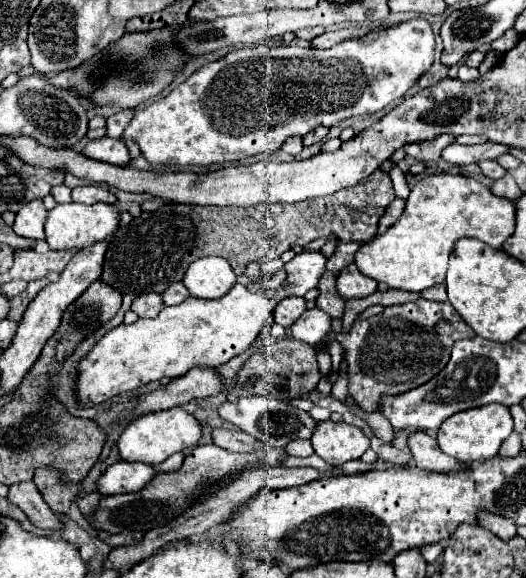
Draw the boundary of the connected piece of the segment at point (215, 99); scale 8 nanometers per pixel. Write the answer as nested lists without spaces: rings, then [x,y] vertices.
[[[416,17],[358,39],[348,39],[330,49],[304,49],[298,45],[268,47],[266,43],[242,47],[204,65],[170,95],[154,101],[144,111],[136,111],[122,139],[134,139],[152,165],[214,165],[252,155],[268,155],[278,151],[288,137],[304,137],[318,125],[330,129],[348,117],[372,115],[394,103],[430,69],[434,45],[430,23]]]

